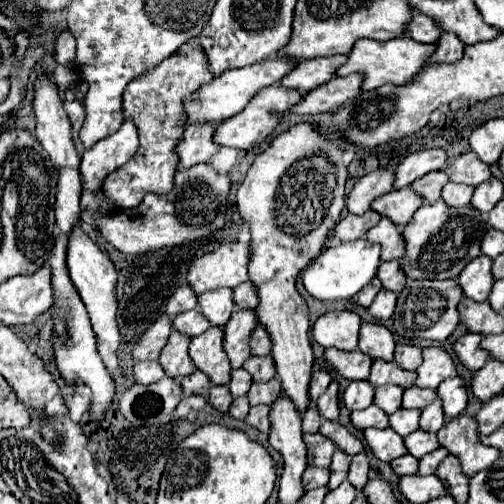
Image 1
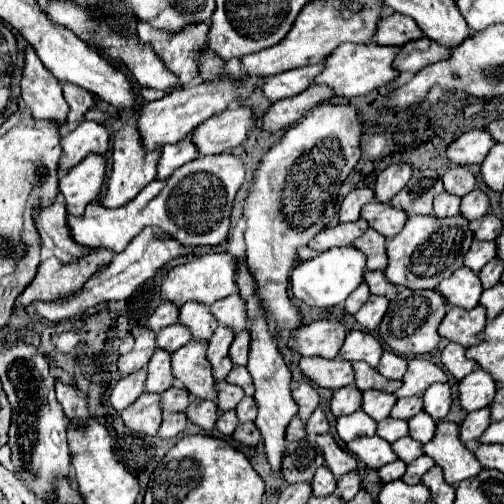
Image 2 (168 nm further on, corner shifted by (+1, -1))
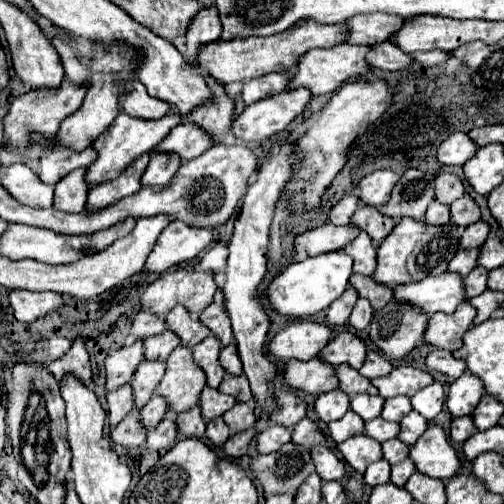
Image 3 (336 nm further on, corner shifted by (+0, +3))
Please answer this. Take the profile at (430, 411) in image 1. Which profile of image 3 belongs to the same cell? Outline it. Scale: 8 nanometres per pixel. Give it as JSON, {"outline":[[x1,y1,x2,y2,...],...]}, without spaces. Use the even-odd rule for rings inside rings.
{"outline":[[410,412,408,416,404,416,404,420,400,420,400,432,396,438,400,438,404,444,412,446,428,428,428,422,424,420,424,416,420,416,418,412]]}

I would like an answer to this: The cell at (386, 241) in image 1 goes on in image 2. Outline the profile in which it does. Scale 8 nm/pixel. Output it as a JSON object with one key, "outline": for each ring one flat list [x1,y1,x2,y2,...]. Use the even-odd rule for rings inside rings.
{"outline":[[369,228,359,240,353,242,367,256,367,270,385,270,387,268,387,238,379,236,373,228]]}

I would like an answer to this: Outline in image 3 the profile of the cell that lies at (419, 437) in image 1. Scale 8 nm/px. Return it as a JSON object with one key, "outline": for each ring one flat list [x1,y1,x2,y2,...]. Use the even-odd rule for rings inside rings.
{"outline":[[388,440,388,442,382,442,382,456,384,456,384,460,388,460,390,464,398,464,398,462,402,462,402,460,406,460,408,458,408,450,410,450,410,446,406,446,406,444,402,444,400,440]]}

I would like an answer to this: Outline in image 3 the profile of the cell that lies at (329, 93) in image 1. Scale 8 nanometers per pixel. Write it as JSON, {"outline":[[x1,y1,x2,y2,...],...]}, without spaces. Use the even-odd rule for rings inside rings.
{"outline":[[306,88,288,90,276,96,268,96,244,108,244,112,232,122,232,134,242,142,260,142,286,126,302,114,312,94]]}

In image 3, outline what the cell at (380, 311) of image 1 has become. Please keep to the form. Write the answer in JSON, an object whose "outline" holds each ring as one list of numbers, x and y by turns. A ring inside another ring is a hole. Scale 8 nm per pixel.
{"outline":[[360,298,360,300,356,302,350,318,348,318,348,326,354,328,354,330,364,330,364,328,370,324,372,316,374,316,374,310,372,310,370,302,364,300,364,298]]}

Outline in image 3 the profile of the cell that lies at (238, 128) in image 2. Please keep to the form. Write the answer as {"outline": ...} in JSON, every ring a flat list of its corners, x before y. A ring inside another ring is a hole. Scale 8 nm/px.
{"outline":[[178,124,172,128,172,132,152,150,156,152,168,152,168,154,178,154,182,160,192,160,198,158,204,150,214,146,214,140,208,138,196,124]]}

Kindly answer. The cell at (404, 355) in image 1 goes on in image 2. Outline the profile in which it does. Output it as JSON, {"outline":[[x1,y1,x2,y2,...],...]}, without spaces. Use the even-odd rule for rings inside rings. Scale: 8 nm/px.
{"outline":[[385,352,381,356,381,362,377,366,377,370,385,376,385,378,391,378,391,380,401,380,407,372,407,358,399,356,399,354,393,354,393,352]]}

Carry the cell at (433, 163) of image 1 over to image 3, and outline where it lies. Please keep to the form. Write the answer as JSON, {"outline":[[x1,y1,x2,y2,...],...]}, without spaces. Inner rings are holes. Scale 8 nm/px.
{"outline":[[376,170,368,176,364,176,360,182,358,182,358,198,368,204,368,206,376,206,380,208,388,196,390,196,390,190,394,188,394,184,398,182,398,174,392,172,392,170]]}

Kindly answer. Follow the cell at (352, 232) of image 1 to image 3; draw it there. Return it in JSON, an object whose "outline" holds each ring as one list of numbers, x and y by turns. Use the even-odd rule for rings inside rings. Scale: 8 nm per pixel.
{"outline":[[324,224,320,228,302,232,294,240,294,250,300,252,304,250,308,256,318,256,324,252,334,252,342,250,348,242,352,242,358,236,358,228,348,224,348,226,334,226,334,224]]}

